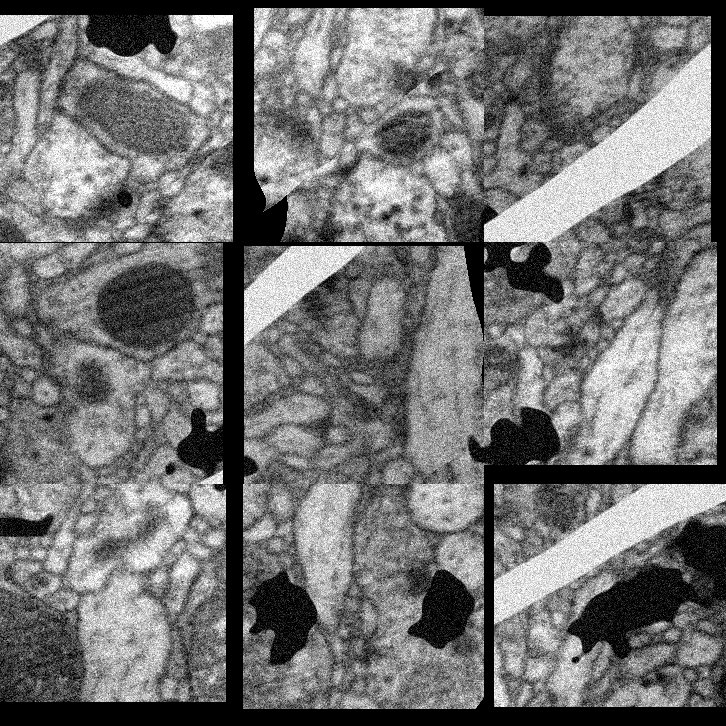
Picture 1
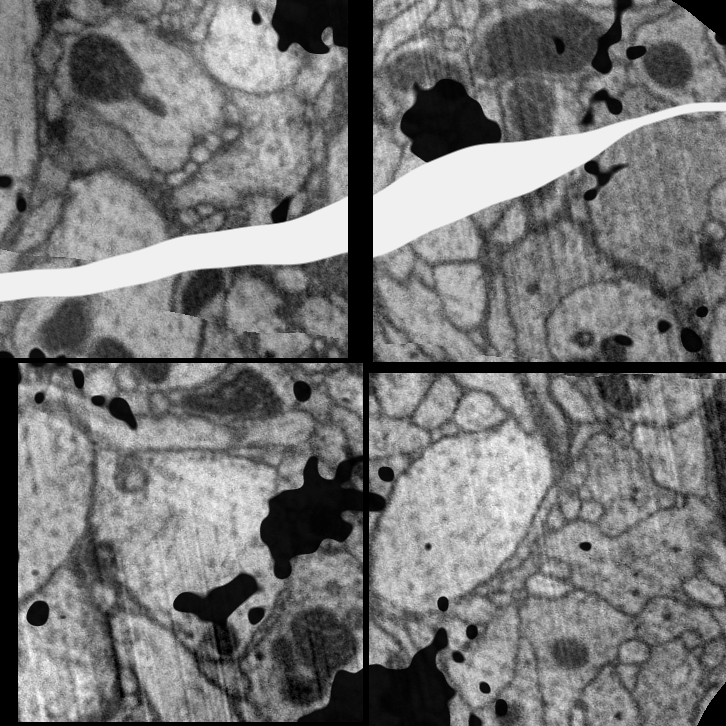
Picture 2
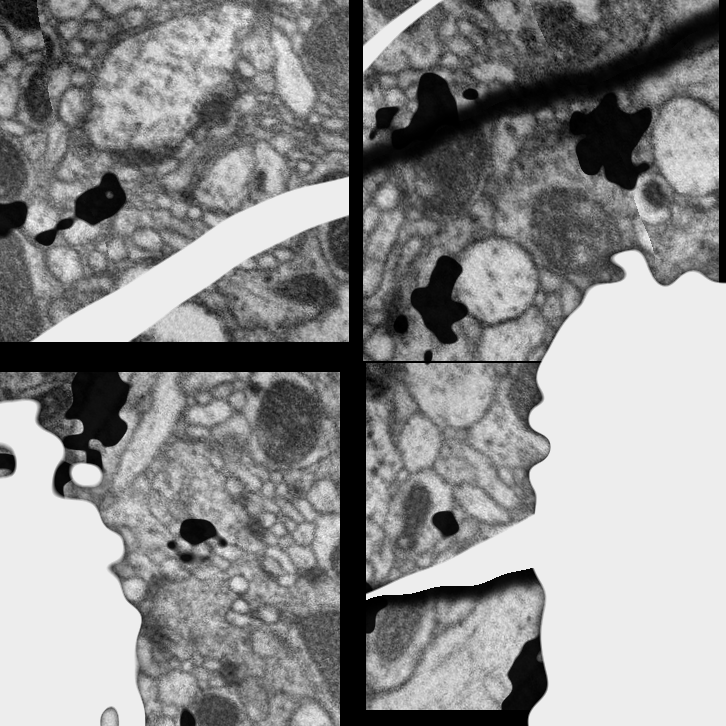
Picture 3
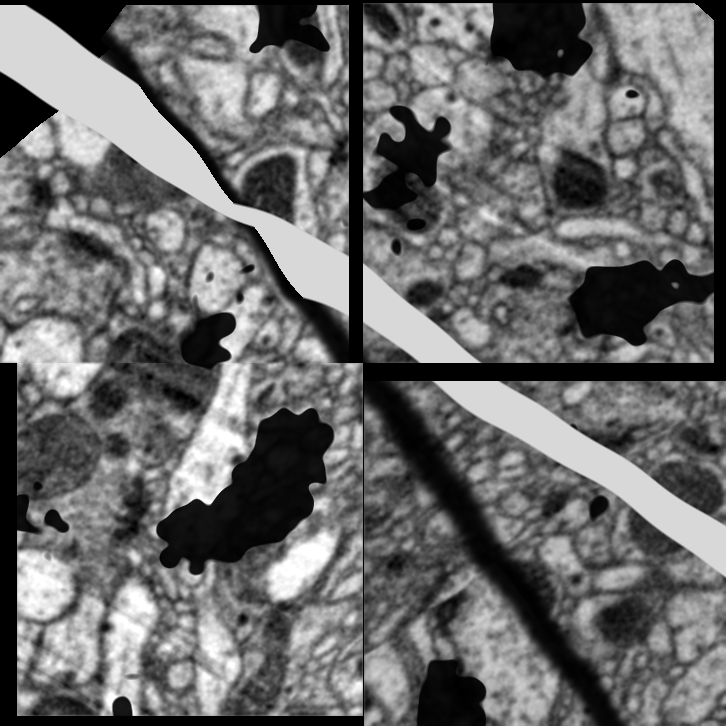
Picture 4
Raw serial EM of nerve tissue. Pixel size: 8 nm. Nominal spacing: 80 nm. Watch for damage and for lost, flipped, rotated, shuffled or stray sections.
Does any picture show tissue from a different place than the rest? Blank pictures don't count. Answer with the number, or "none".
2

